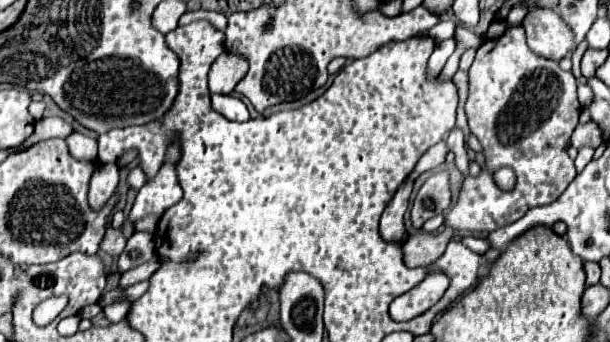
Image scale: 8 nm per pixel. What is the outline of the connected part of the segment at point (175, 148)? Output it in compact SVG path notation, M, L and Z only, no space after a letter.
M174 138L166 150L166 158L164 158L160 172L140 188L136 202L130 210L132 222L136 222L148 214L160 216L170 206L174 206L174 202L178 202L182 198L182 188L178 184L178 176L174 170L178 164L178 158L180 158L180 142L178 142L178 138Z

